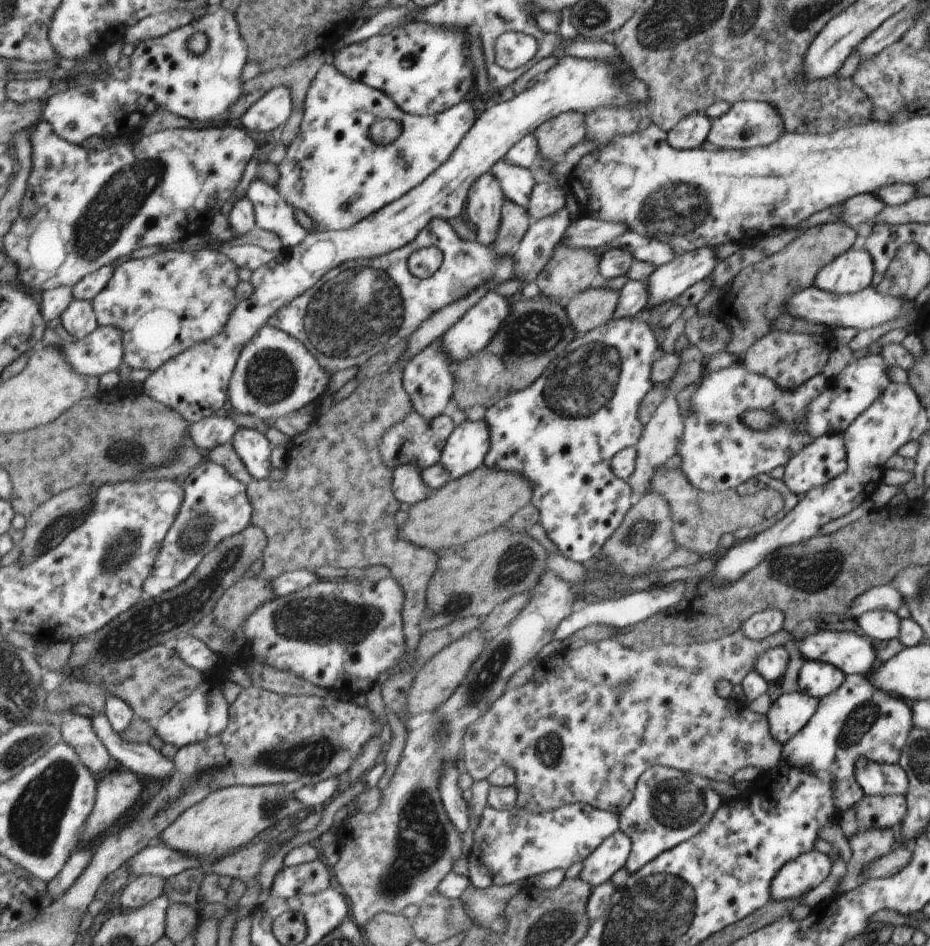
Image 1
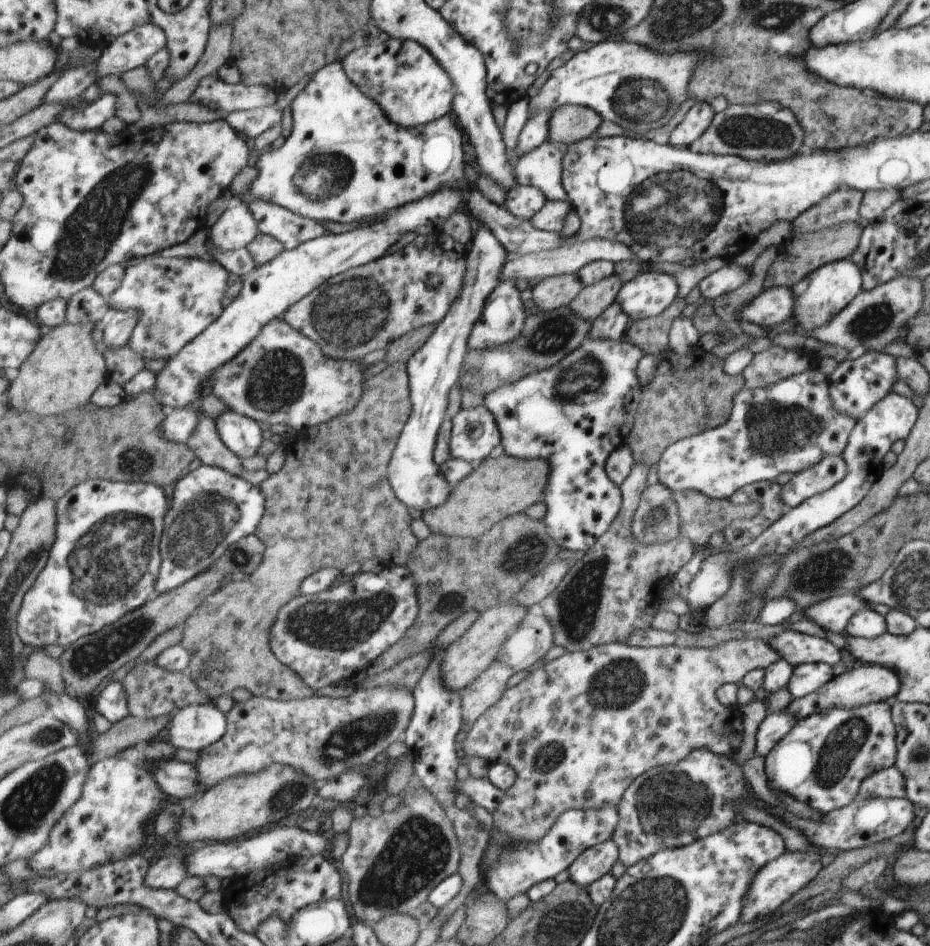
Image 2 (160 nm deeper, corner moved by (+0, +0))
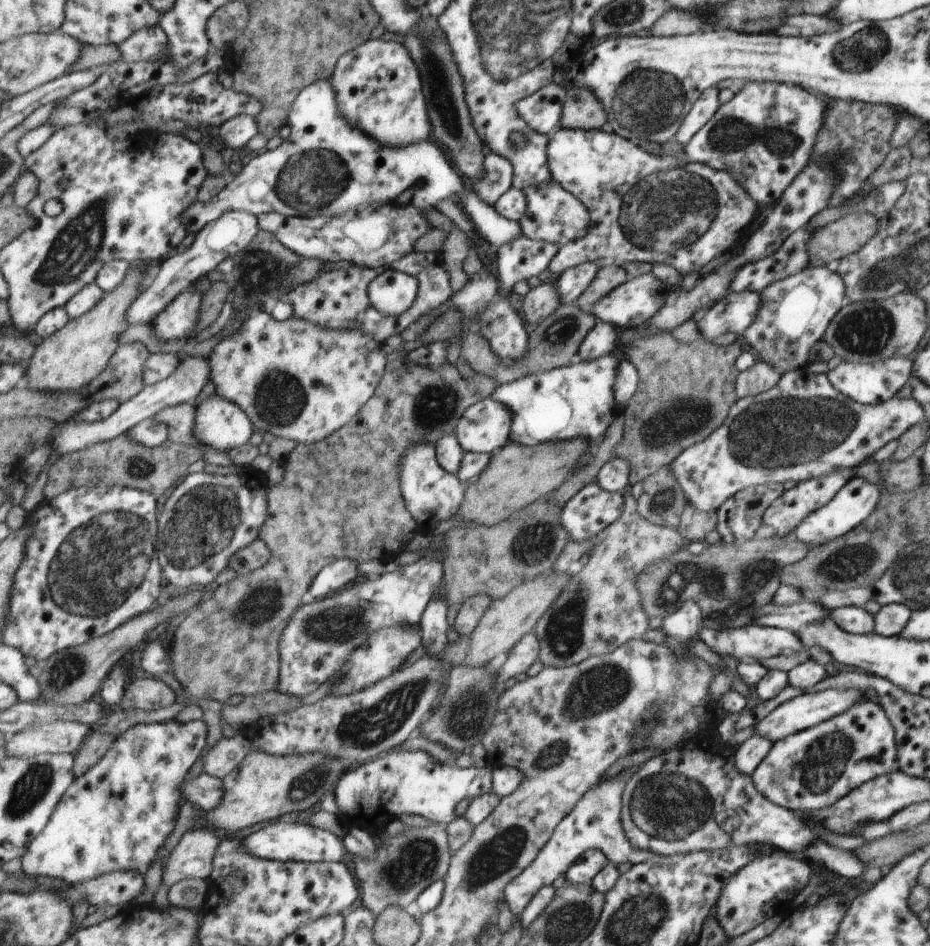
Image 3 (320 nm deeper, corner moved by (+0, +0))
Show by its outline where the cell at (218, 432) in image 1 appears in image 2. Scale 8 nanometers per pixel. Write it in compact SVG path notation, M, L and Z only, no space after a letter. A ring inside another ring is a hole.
M192 408L169 409L163 422L163 436L172 442L187 443L195 434L199 424L199 414Z

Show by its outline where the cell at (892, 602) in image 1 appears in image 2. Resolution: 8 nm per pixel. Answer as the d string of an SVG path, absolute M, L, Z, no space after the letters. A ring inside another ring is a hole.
M848 592L820 601L802 612L809 622L813 622L825 633L837 632L839 634L859 610L867 610L871 606L869 602L863 602L859 594Z

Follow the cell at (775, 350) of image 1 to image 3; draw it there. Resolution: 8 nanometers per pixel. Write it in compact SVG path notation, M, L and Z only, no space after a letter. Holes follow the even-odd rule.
M756 361L751 368L738 372L735 395L738 399L756 396L776 386L781 378L781 372L771 364Z

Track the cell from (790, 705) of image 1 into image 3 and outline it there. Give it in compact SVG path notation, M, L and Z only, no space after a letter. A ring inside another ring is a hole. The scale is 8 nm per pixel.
M757 734L751 736L733 752L735 768L741 774L751 775L770 752L773 744L769 738L763 738L763 736L757 736Z

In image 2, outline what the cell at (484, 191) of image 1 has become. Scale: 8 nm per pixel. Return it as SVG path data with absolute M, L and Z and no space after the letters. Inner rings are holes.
M480 224L470 248L470 273L467 274L463 294L459 294L459 298L451 306L450 313L437 325L433 336L405 364L411 376L414 414L411 414L406 430L403 430L398 450L394 451L389 467L389 478L395 494L409 508L425 512L445 504L452 494L453 487L443 478L439 466L433 460L433 454L441 426L445 422L445 412L449 408L449 392L453 390L453 386L457 386L461 367L470 352L469 336L473 332L473 326L483 315L489 296L500 284L507 256L505 246L495 238L495 232L489 230L485 224Z

